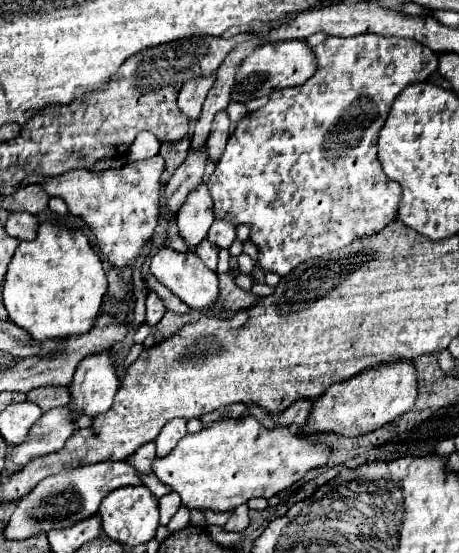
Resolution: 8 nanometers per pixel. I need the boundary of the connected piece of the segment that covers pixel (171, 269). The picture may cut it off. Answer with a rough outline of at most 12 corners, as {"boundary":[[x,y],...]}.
{"boundary":[[162,247],[150,273],[192,309],[218,301],[218,275],[196,253]]}

